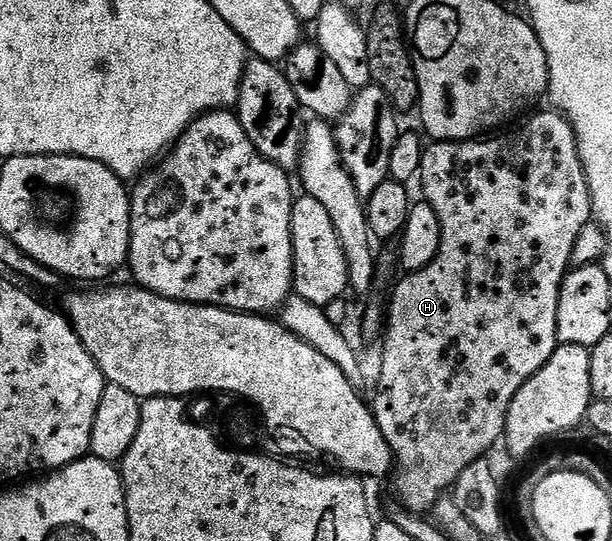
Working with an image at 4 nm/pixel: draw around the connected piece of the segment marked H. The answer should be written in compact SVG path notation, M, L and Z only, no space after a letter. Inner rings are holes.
M550 111L551 113L535 113L532 112L526 118L527 122L520 127L516 133L507 133L504 137L492 136L490 139L472 139L469 141L440 141L438 143L431 143L426 146L423 154L423 162L419 168L419 176L417 178L418 184L423 184L422 196L425 198L427 204L433 207L433 211L437 211L437 219L441 219L441 247L437 251L437 255L433 259L433 263L429 263L421 271L416 273L408 273L400 276L399 286L395 289L395 294L391 297L391 313L386 314L385 317L385 336L383 341L383 374L379 377L379 394L373 400L373 412L375 415L375 422L377 427L381 427L381 435L385 435L385 443L389 443L391 448L391 456L393 458L393 478L395 477L395 493L398 504L402 505L404 509L410 509L412 513L423 515L431 509L439 501L439 496L443 492L450 490L454 486L455 480L461 475L461 471L465 471L465 467L469 467L469 463L478 461L488 456L487 452L494 447L495 444L500 444L501 438L504 436L507 427L507 412L513 403L513 395L517 395L517 391L521 391L521 387L533 375L537 375L537 371L541 371L541 367L545 367L545 363L549 363L549 359L553 355L553 351L559 345L557 339L557 303L561 295L561 283L564 277L569 272L571 265L571 256L573 255L573 243L577 243L577 235L581 235L581 227L585 227L592 220L591 215L591 196L589 195L589 187L585 179L585 171L583 164L579 158L577 151L577 139L573 127L563 118L563 114L558 111Z

